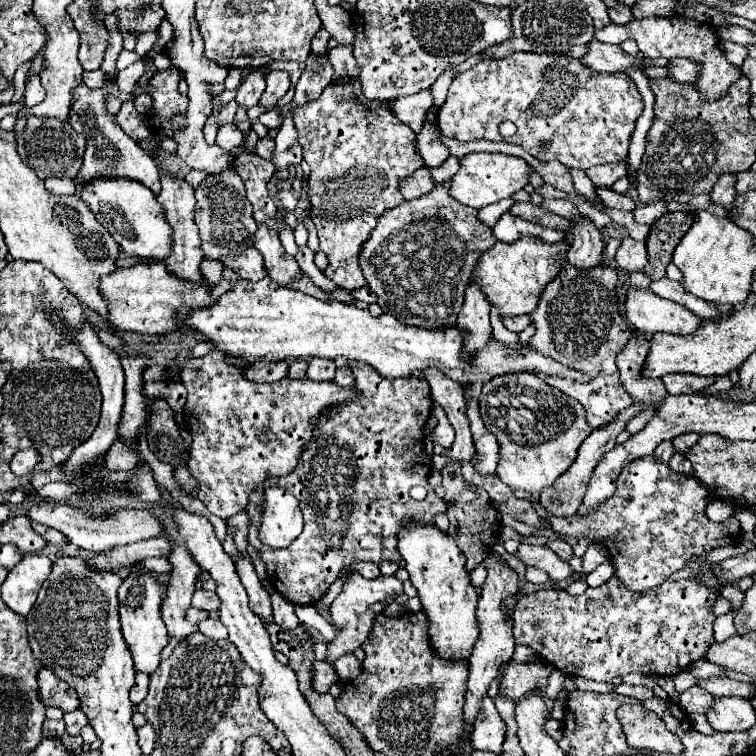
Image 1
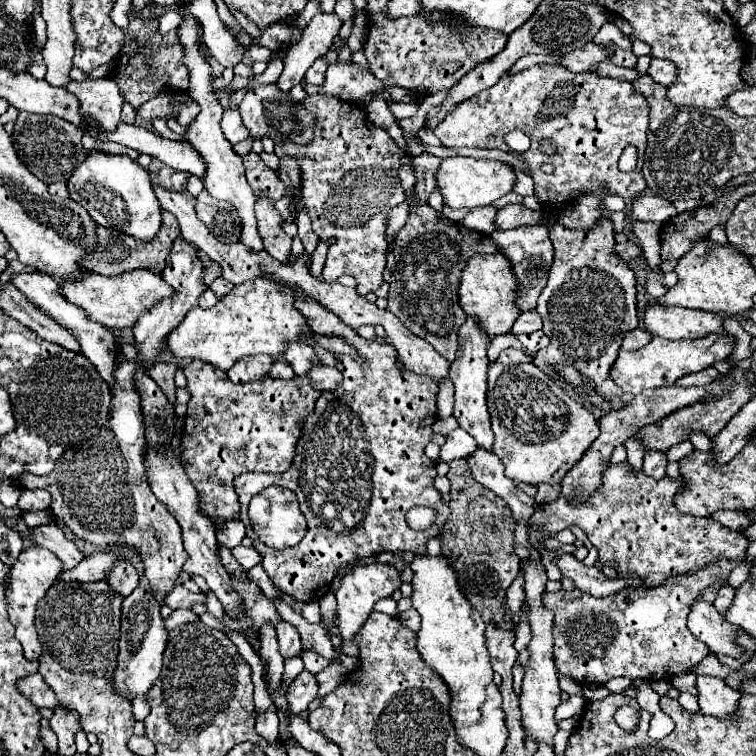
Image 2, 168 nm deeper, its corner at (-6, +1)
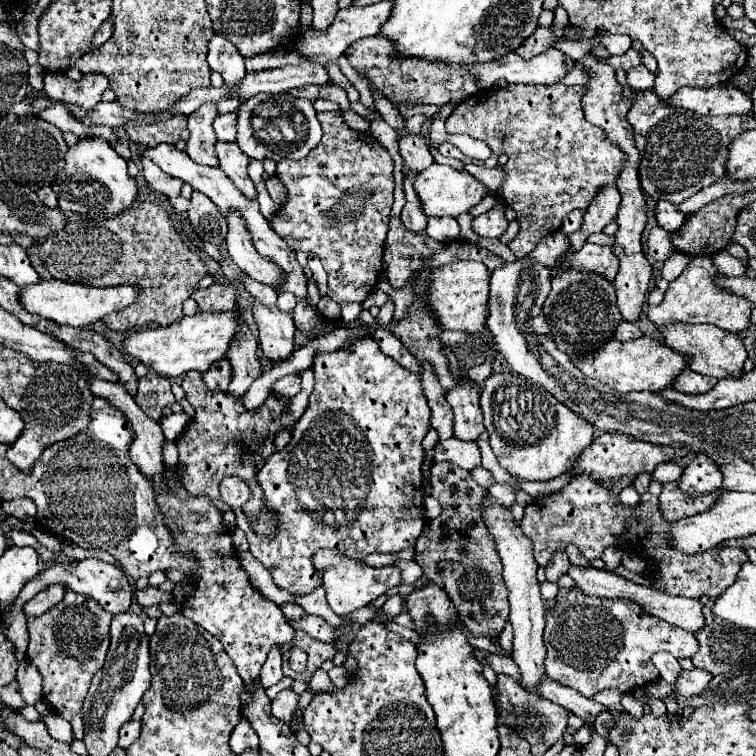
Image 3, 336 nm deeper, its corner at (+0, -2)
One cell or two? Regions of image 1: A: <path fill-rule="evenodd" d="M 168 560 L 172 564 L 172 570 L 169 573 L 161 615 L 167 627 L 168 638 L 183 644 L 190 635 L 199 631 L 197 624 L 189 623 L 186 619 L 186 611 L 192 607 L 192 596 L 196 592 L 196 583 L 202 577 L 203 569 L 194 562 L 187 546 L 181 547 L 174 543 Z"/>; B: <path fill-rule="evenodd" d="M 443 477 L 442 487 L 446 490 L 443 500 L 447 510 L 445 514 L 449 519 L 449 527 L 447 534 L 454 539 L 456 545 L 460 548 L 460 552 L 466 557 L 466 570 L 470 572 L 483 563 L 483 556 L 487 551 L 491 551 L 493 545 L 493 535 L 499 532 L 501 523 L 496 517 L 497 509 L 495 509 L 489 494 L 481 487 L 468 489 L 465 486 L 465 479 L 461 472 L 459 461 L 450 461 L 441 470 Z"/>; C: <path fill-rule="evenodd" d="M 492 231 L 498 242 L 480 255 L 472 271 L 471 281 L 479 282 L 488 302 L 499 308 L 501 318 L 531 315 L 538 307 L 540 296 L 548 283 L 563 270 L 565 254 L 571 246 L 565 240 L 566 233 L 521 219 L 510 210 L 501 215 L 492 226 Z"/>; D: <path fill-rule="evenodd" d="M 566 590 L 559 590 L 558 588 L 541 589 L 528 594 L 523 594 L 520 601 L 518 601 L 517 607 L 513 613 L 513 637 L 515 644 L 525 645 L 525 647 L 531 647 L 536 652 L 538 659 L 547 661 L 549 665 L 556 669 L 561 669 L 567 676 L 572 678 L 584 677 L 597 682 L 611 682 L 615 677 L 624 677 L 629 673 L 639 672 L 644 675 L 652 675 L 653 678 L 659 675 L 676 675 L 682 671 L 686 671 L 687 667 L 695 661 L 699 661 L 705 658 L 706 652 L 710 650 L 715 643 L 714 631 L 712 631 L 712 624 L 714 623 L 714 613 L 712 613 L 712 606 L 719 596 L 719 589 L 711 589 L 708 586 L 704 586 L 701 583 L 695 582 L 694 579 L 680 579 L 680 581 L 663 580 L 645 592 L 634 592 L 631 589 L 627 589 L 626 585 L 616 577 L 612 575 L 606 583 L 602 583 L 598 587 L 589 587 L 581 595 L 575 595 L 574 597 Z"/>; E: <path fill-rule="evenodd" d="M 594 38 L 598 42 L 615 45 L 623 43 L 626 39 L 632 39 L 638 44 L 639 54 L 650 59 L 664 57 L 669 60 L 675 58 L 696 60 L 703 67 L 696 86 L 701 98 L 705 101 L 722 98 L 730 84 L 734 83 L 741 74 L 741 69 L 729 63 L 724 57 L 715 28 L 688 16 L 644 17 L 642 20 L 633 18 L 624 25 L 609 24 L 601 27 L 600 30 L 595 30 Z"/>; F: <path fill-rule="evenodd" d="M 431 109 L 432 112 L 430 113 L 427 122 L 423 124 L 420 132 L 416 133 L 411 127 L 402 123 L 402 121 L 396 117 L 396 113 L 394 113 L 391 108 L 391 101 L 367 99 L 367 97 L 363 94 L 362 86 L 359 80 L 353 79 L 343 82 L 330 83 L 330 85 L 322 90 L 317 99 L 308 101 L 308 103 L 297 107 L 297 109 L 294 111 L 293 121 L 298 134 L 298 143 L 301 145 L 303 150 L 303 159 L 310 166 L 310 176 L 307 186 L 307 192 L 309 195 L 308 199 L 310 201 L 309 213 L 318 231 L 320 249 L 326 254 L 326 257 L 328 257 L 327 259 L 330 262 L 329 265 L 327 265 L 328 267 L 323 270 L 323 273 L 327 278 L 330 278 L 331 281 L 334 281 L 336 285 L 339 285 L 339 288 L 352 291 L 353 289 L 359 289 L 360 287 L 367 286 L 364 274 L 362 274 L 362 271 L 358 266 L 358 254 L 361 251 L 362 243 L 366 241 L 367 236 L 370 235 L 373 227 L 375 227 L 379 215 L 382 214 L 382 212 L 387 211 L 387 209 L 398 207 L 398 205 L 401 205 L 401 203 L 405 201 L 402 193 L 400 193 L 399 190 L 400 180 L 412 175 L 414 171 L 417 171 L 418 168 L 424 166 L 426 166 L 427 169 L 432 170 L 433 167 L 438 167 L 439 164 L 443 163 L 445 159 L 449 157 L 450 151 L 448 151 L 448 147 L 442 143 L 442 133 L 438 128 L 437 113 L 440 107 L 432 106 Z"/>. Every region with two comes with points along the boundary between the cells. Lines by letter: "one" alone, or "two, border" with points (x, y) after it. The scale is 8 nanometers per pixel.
A: one
B: one
C: two, border (564, 240), (550, 242), (538, 236), (522, 235), (512, 242), (498, 241)
D: one
E: one
F: two, border (417, 133), (416, 149), (423, 158), (425, 165)

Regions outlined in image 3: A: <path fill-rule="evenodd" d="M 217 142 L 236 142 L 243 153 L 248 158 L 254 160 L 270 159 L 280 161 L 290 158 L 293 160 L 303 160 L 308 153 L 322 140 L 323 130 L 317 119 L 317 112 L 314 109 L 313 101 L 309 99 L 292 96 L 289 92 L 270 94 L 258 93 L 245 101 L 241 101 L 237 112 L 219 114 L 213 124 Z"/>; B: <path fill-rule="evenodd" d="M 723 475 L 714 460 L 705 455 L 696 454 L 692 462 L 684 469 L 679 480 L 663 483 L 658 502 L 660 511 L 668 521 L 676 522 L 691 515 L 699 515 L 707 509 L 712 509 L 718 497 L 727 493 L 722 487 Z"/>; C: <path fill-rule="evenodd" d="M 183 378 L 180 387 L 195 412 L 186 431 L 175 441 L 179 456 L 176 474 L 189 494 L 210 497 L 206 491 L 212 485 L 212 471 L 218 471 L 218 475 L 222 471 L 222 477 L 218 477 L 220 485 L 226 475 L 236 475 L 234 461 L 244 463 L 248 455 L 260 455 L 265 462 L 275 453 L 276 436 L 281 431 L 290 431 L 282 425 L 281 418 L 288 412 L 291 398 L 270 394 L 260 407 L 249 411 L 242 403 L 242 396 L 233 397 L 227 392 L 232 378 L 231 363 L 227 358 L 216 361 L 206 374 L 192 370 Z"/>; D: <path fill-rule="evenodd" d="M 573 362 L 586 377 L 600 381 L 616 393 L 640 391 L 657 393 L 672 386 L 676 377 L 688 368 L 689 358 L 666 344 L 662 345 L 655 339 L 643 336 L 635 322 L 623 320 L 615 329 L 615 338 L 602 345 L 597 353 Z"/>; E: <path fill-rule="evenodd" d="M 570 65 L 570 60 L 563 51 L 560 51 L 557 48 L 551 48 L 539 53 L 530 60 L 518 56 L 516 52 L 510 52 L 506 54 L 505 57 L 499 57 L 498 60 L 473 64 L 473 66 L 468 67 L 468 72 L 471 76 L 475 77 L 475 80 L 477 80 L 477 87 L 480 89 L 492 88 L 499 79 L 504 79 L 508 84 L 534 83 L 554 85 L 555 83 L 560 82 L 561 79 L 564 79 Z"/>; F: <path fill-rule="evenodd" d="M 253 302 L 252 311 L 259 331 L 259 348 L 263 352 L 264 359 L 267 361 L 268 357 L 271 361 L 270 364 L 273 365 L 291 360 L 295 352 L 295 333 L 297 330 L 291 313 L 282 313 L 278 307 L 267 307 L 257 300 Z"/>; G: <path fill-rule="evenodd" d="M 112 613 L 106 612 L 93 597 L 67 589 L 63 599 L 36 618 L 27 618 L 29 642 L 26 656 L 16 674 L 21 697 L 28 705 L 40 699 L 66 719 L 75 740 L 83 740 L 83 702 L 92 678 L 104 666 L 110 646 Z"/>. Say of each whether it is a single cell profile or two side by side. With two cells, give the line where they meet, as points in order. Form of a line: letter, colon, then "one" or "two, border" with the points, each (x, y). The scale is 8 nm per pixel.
A: two, border (237, 112), (235, 125), (236, 141)
B: two, border (679, 480), (678, 483), (681, 489), (692, 495), (711, 491), (721, 486)
C: two, border (203, 374), (202, 380), (208, 388), (226, 392)
D: two, border (642, 336), (625, 342), (615, 338)
E: one
F: one
G: two, border (26, 654), (41, 675), (41, 696), (43, 698)

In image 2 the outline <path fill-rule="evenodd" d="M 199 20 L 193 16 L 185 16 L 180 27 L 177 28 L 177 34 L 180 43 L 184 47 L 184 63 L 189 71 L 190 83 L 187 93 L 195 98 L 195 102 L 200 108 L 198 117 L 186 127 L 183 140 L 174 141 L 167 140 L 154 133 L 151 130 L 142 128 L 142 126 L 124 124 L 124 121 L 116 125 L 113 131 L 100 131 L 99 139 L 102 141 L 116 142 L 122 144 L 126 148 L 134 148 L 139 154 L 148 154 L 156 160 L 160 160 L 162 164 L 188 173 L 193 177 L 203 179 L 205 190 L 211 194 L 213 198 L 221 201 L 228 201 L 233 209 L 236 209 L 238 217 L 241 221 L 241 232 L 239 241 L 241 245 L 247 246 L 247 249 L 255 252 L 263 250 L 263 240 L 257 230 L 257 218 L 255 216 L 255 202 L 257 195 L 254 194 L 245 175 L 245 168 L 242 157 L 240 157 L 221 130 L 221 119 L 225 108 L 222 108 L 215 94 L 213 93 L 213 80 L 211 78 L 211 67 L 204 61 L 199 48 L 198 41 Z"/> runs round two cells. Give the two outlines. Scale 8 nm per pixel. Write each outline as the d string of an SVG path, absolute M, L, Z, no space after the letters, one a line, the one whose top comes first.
M185 16L180 27L177 28L177 34L180 43L184 47L184 63L189 71L190 83L187 93L195 98L195 102L200 108L198 117L186 127L183 139L185 142L191 143L192 146L199 150L200 156L204 158L207 167L207 173L203 178L205 190L211 194L213 198L221 201L228 201L233 209L236 209L238 217L241 221L241 232L239 241L241 245L247 246L247 249L255 252L263 250L263 240L257 230L257 218L255 216L255 202L257 195L254 194L245 175L245 168L242 157L240 157L221 130L221 119L225 108L222 108L215 94L213 93L213 80L211 78L211 67L204 61L199 48L198 41L199 20L193 16Z
M124 121L119 122L113 131L100 131L99 139L134 148L139 154L148 154L162 164L193 177L203 179L207 173L206 163L199 150L184 139L181 142L167 140L158 133L142 126L124 124Z

